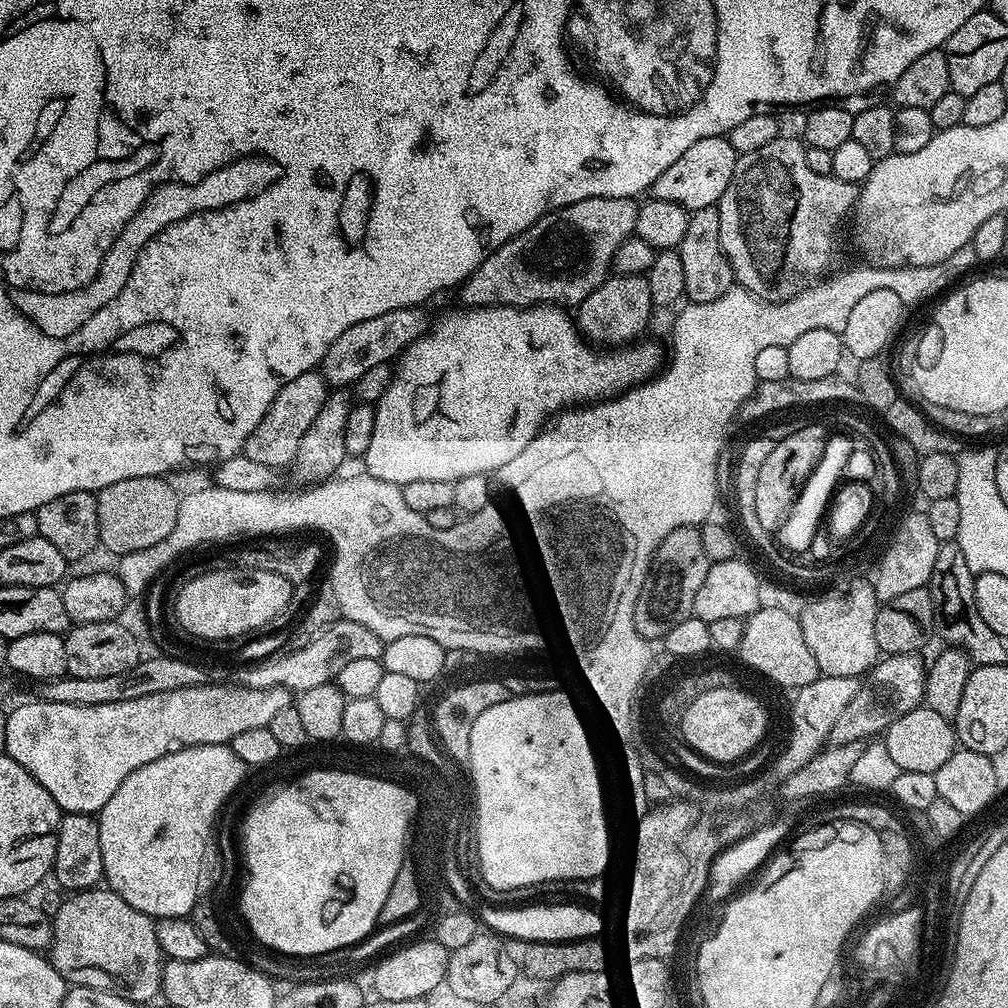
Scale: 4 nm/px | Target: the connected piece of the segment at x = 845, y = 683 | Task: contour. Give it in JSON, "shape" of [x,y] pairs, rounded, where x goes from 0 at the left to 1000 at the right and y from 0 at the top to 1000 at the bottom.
{"shape":[[[814,669],[812,674],[800,681],[791,684],[789,694],[786,698],[786,722],[782,738],[776,748],[771,752],[766,768],[772,774],[779,774],[787,769],[796,760],[809,752],[818,739],[822,737],[824,724],[834,712],[843,696],[855,687],[854,672],[851,671],[818,671]]]}

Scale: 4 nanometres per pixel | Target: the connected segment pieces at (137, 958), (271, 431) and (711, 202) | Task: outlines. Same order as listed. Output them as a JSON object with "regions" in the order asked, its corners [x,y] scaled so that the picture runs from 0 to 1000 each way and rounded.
{"regions":[[[[106,879],[72,885],[52,909],[50,951],[68,977],[105,982],[137,998],[160,987],[165,949],[159,942],[155,913],[129,899]]],[[[313,367],[296,371],[292,379],[284,379],[284,383],[276,387],[276,395],[272,395],[268,407],[264,407],[260,419],[252,423],[252,431],[248,431],[248,435],[242,439],[241,451],[248,453],[251,458],[260,458],[260,462],[275,466],[281,466],[289,456],[291,459],[298,449],[300,431],[304,431],[312,415],[315,415],[326,388],[320,372]]],[[[705,135],[688,141],[685,149],[680,149],[663,168],[653,173],[645,188],[646,197],[673,200],[673,204],[683,207],[684,211],[713,203],[720,185],[724,185],[731,154],[721,135]]]]}

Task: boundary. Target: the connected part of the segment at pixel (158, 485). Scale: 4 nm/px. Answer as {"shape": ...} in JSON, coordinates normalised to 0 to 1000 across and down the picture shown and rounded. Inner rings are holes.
{"shape":[[[163,472],[121,474],[121,478],[113,478],[113,482],[105,482],[94,489],[100,545],[112,548],[112,553],[118,554],[157,542],[157,538],[161,538],[161,534],[173,526],[179,492],[165,477]]]}

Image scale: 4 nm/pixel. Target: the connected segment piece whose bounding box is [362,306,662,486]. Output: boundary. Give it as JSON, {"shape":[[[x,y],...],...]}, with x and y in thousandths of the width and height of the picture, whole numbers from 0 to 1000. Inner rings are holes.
{"shape":[[[533,304],[530,306],[461,305],[459,309],[442,311],[434,321],[432,318],[428,322],[424,331],[416,333],[396,353],[395,364],[392,366],[387,383],[381,388],[379,395],[374,397],[371,402],[373,406],[371,431],[367,431],[367,442],[361,447],[359,453],[359,459],[365,463],[362,464],[364,471],[375,474],[379,478],[400,482],[407,478],[416,478],[426,474],[431,478],[448,480],[454,474],[466,474],[466,470],[478,470],[479,472],[491,470],[498,462],[510,458],[510,454],[514,454],[518,450],[518,446],[522,446],[522,442],[526,442],[526,438],[530,434],[536,432],[541,422],[545,420],[546,415],[568,403],[578,402],[580,399],[595,399],[600,395],[613,393],[615,390],[623,388],[632,379],[638,379],[652,372],[657,365],[657,357],[655,361],[655,345],[651,341],[628,339],[622,343],[612,344],[610,347],[592,347],[575,332],[570,316],[564,311],[563,313],[560,311],[563,309],[556,304]]]}

